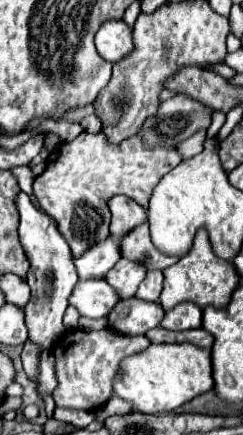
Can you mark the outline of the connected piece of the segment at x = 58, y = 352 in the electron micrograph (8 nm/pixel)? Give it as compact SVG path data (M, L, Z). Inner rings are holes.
M79 329L69 331L65 337L61 337L61 343L53 347L53 355L57 359L57 381L59 381L59 387L53 393L55 405L67 409L85 409L85 411L101 407L113 395L111 385L119 361L123 357L147 349L149 343L151 341L145 335L127 337L127 335L117 335L111 329L101 329L91 333Z

